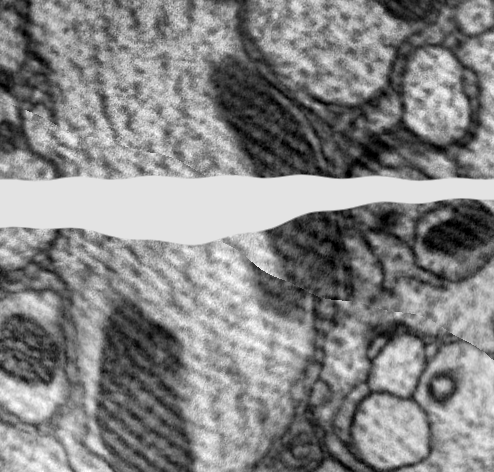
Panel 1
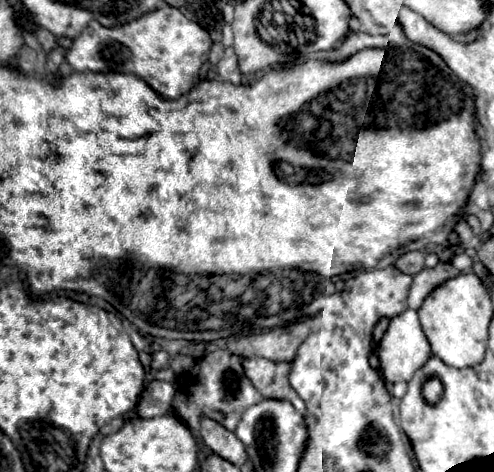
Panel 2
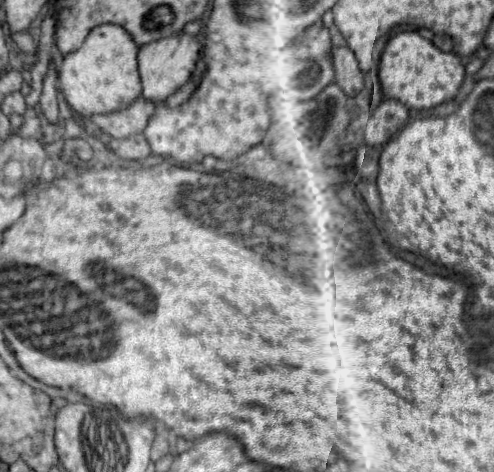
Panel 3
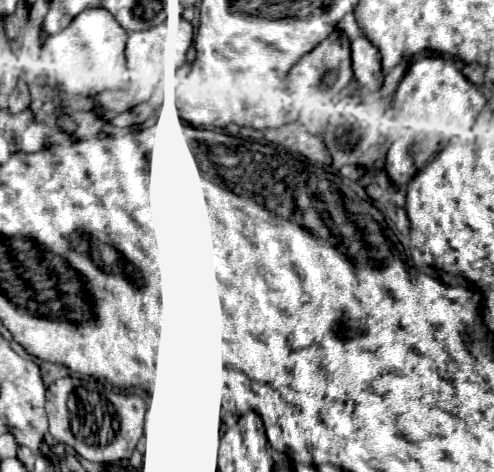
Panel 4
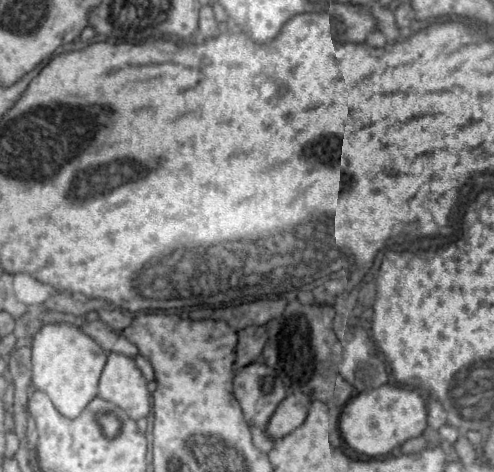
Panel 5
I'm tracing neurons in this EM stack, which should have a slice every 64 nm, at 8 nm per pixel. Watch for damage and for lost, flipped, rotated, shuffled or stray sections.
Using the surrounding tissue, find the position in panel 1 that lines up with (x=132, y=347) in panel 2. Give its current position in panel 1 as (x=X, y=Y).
(x=318, y=98)

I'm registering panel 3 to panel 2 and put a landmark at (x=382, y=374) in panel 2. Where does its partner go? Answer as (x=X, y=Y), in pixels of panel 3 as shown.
(x=203, y=50)

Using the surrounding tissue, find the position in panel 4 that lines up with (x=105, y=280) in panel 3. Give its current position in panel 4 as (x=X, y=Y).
(x=100, y=256)

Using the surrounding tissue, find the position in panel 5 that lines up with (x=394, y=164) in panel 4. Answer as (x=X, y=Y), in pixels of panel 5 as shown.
(x=350, y=352)

